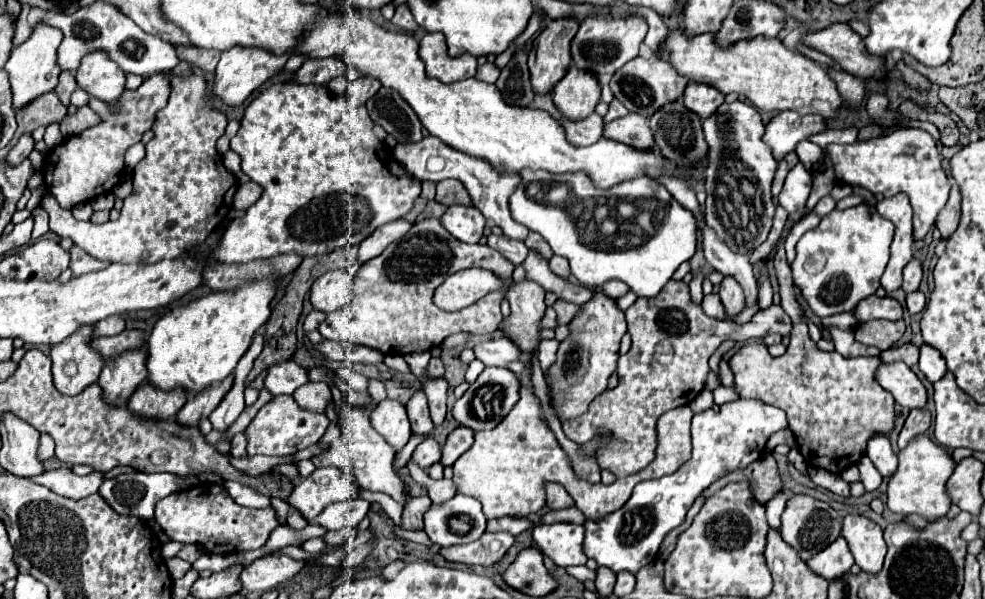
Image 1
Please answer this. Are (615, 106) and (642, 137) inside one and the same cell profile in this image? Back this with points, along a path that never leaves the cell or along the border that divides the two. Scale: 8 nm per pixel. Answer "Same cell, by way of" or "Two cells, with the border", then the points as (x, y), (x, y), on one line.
Two cells, with the border (604, 124), (609, 124), (609, 122), (615, 121), (617, 120), (617, 118), (627, 117), (627, 114), (630, 113)

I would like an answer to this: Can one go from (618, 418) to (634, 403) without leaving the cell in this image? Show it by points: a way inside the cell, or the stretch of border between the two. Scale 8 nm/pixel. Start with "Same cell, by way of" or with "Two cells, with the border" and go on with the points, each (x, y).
Same cell, by way of (626, 411)

